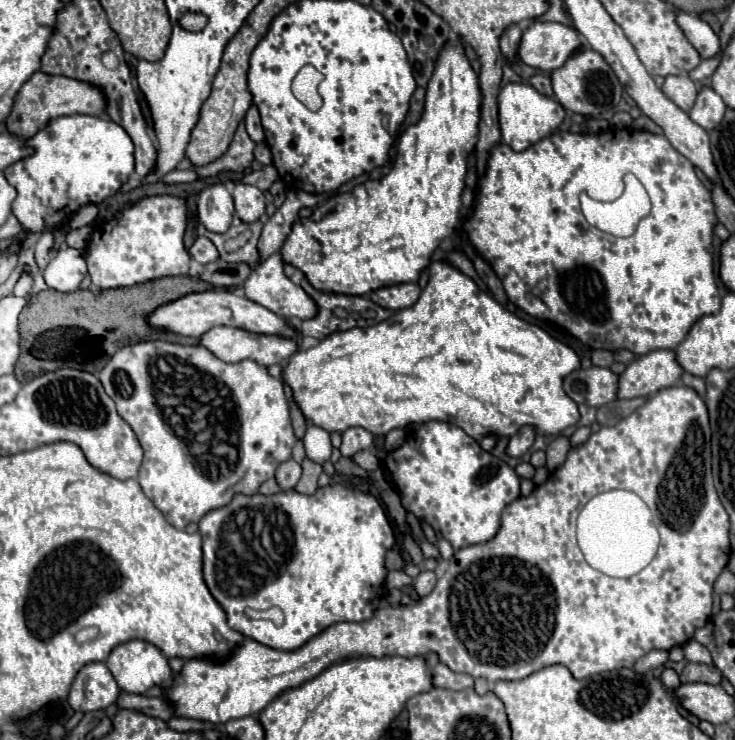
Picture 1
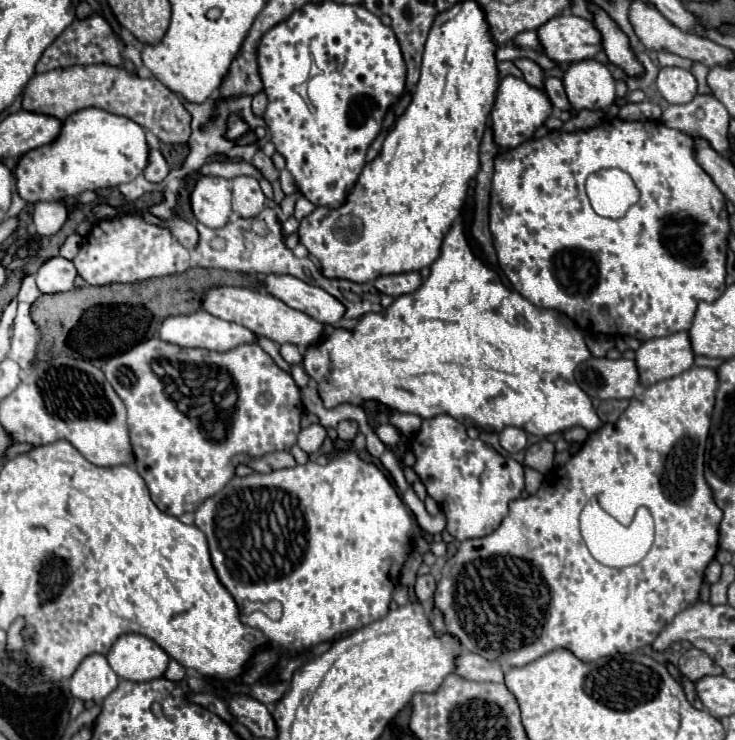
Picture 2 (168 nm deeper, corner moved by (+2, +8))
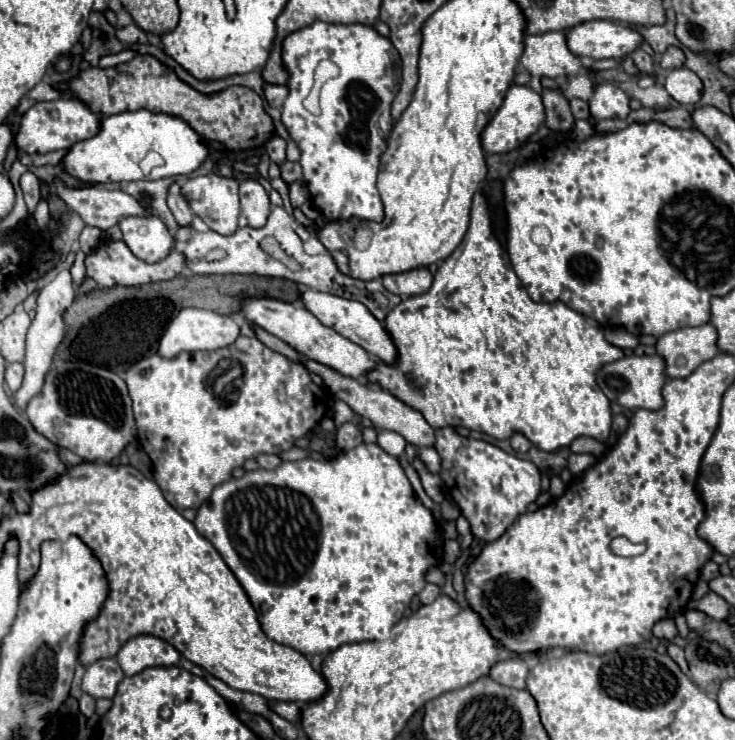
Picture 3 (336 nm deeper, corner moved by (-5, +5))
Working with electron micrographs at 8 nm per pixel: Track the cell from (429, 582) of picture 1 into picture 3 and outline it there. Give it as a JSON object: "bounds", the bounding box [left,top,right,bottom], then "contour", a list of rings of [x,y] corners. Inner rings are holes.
{"bounds":[419,584,439,604],"contour":[[[427,584],[423,590],[421,590],[421,594],[419,594],[419,600],[421,600],[421,604],[431,604],[437,596],[439,596],[439,586],[435,586],[435,584]]]}

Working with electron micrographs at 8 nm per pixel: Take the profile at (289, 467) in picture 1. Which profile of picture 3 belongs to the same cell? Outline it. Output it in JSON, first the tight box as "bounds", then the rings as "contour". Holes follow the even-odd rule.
{"bounds":[255,454,281,470],"contour":[[[261,454],[255,460],[257,460],[259,468],[265,468],[265,470],[273,470],[273,468],[277,468],[281,464],[281,458],[273,456],[273,454]]]}

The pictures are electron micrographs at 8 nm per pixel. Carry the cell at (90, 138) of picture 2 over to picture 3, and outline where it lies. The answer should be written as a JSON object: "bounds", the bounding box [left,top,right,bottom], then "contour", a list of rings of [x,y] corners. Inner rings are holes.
{"bounds":[65,110,209,182],"contour":[[[135,110],[115,116],[105,116],[101,120],[101,130],[97,136],[77,142],[65,156],[65,168],[69,174],[81,178],[83,182],[131,182],[143,180],[139,162],[149,150],[155,150],[163,156],[165,166],[157,172],[151,172],[151,180],[171,178],[171,176],[189,176],[195,172],[209,156],[209,146],[203,138],[179,116]]]}

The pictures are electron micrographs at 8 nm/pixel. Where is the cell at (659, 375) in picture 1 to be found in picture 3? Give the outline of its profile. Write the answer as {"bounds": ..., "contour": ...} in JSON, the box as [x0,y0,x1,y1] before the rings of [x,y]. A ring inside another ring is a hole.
{"bounds":[657,322,717,378],"contour":[[[711,322],[673,330],[657,340],[657,354],[667,362],[669,378],[689,376],[699,364],[711,360],[717,352],[717,330]]]}

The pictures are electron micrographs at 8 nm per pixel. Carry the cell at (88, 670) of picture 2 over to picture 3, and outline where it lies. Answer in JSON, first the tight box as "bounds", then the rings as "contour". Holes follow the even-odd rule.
{"bounds":[83,658,125,698],"contour":[[[115,658],[97,660],[83,676],[83,692],[93,698],[113,698],[121,678],[125,678],[125,674]]]}

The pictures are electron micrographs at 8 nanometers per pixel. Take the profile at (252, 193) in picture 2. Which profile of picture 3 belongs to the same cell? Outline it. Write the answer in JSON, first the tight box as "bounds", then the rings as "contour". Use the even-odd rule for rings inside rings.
{"bounds":[239,178,271,228],"contour":[[[247,178],[239,181],[241,214],[247,218],[251,228],[261,228],[267,222],[271,212],[269,194],[256,179]]]}

